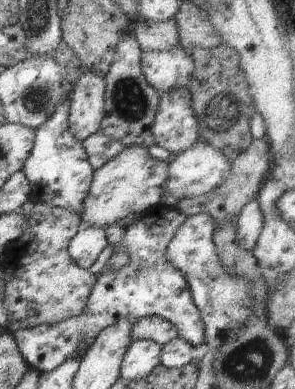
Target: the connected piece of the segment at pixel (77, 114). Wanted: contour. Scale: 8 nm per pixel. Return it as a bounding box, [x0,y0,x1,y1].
[68,70,104,142]

